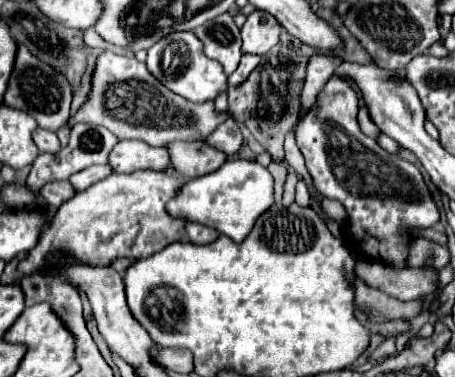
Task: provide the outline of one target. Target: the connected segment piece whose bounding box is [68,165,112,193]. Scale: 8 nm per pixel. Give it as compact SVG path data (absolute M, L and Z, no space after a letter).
M92 165L92 167L84 169L84 171L78 171L78 173L72 175L68 181L72 183L72 187L76 187L76 193L80 193L80 191L88 189L90 185L102 181L102 179L108 177L110 173L112 173L112 171L110 171L108 165Z

